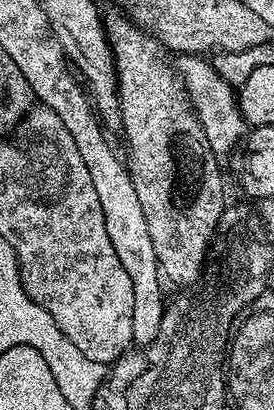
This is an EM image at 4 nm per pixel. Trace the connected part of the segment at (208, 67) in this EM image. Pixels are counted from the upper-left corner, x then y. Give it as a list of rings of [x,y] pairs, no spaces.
[[[180,54],[176,58],[176,69],[182,82],[186,85],[186,95],[194,108],[194,114],[200,120],[200,128],[204,128],[204,136],[212,148],[212,152],[225,156],[230,149],[237,147],[248,133],[248,124],[242,118],[238,107],[238,96],[235,87],[229,86],[222,79],[218,67],[213,61],[197,54]]]

